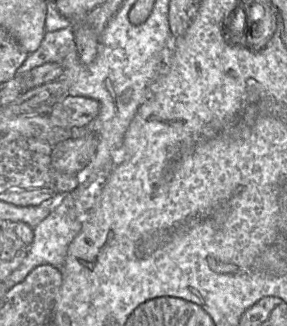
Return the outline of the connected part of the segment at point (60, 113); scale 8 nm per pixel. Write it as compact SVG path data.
M68 95L53 106L49 117L53 124L71 129L88 125L99 110L100 104L95 99Z

